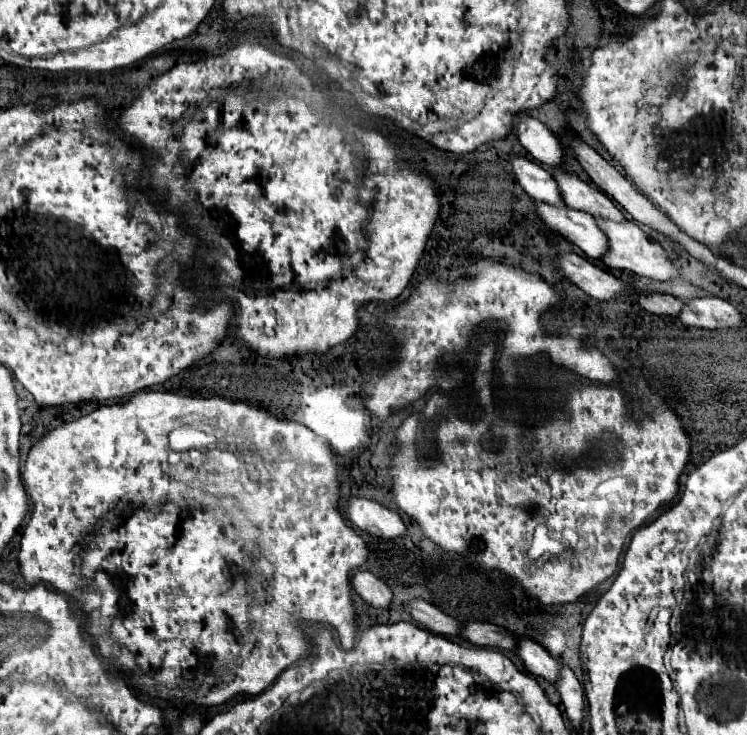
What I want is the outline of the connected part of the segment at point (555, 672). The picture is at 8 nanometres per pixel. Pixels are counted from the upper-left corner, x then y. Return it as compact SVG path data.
M518 638L516 654L520 656L520 660L524 662L528 672L542 676L544 680L548 680L554 686L558 684L560 662L556 662L540 644L536 644L534 640L528 640L528 638Z

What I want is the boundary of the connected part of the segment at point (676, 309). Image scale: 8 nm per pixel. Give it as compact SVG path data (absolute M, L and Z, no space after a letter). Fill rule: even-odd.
M648 294L640 296L640 306L656 316L678 316L684 308L684 302L668 294Z

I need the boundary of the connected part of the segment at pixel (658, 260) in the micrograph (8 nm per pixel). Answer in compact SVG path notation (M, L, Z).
M596 220L598 226L606 232L608 240L610 240L610 248L604 256L604 264L608 268L616 268L616 270L628 270L636 276L644 276L650 280L658 280L658 282L666 282L666 280L674 280L680 276L678 266L674 264L674 260L670 260L670 256L666 254L666 250L650 240L634 222L610 222L610 220Z

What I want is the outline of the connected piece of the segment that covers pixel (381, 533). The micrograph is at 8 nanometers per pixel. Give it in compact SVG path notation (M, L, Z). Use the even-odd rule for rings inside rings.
M354 498L346 506L346 514L354 526L358 526L360 530L372 536L386 540L396 540L406 536L406 526L398 516L398 512L392 512L378 502Z

